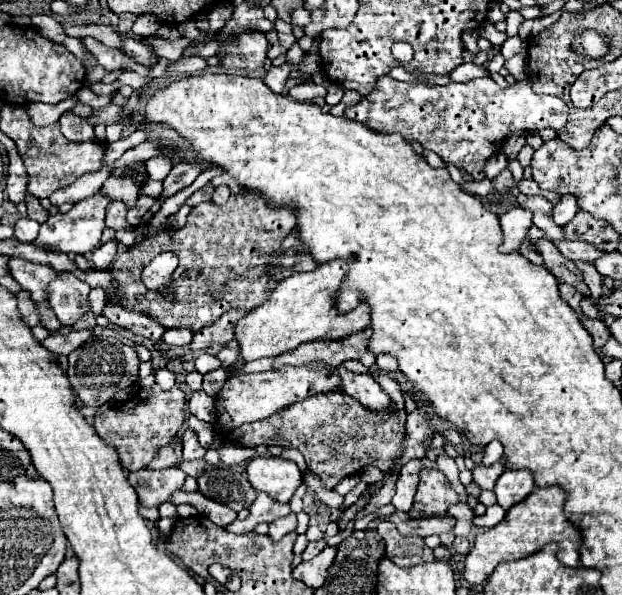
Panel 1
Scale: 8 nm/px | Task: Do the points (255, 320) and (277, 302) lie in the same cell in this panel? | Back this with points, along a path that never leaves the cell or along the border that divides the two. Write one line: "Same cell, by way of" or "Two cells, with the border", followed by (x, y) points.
Same cell, by way of (269, 316)

